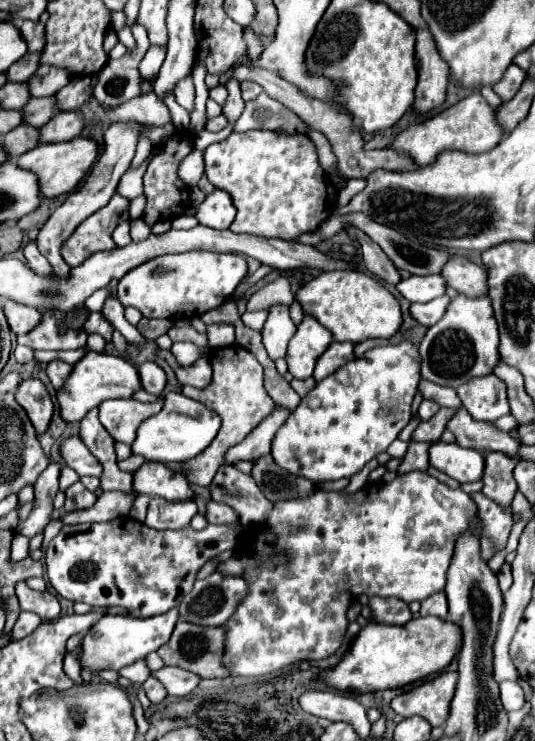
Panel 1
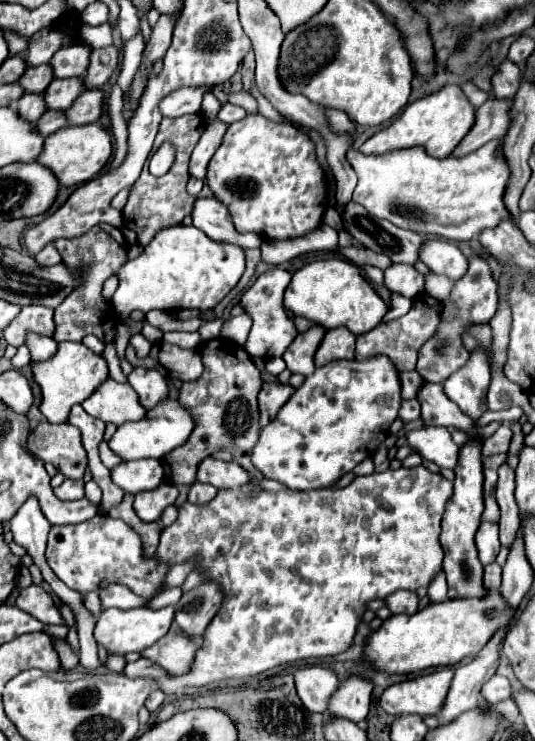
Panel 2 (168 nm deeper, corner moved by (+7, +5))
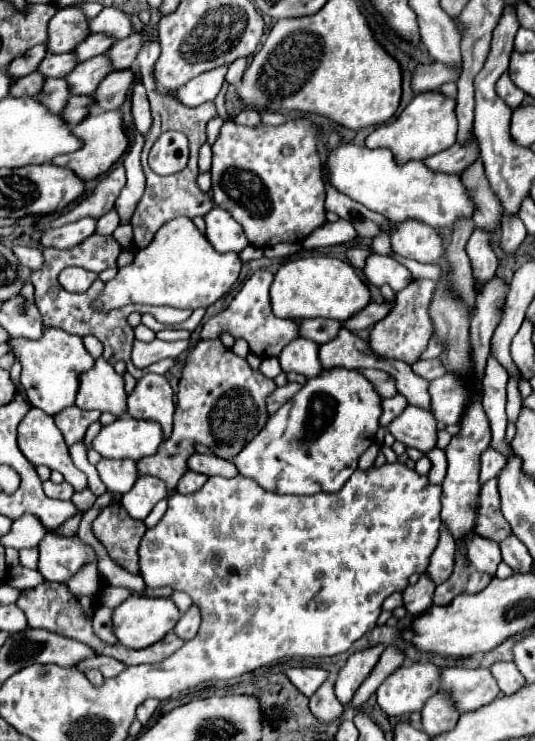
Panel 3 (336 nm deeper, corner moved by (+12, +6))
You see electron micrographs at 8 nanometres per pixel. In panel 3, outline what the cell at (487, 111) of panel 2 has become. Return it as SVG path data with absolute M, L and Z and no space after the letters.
M476 140L466 144L466 146L460 146L460 144L454 144L450 146L448 150L442 150L430 158L424 160L424 164L430 168L430 170L436 170L436 172L444 172L444 174L460 174L472 160L476 160L478 156L478 144Z

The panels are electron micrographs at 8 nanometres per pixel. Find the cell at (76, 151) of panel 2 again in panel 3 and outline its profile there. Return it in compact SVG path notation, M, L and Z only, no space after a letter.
M112 110L112 112L92 112L86 120L82 120L80 124L76 124L74 134L78 138L84 140L84 146L72 154L64 154L64 156L56 156L52 162L58 166L66 166L70 170L74 170L80 178L84 180L94 180L98 176L102 176L104 172L108 172L118 160L120 156L126 152L128 148L128 136L124 130L124 120L122 120L122 110Z

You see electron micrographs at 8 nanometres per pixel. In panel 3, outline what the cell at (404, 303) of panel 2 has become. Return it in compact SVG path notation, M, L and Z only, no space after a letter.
M370 302L370 304L368 304L368 306L364 306L360 312L356 312L352 318L344 320L344 322L342 322L342 326L350 328L352 332L360 332L360 330L364 330L364 328L374 326L374 324L376 324L378 320L382 320L388 312L390 312L390 310L388 310L386 302L382 302L382 304Z

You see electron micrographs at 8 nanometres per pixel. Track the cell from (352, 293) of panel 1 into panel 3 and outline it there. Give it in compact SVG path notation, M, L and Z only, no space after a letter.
M308 256L282 264L274 274L274 282L270 288L270 304L272 312L278 318L334 318L348 320L358 310L362 310L370 302L370 292L366 284L358 278L354 268L348 262L330 256Z

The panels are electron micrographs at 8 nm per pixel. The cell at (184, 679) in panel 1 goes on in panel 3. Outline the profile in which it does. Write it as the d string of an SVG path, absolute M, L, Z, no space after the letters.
M94 656L94 658L88 658L88 660L80 660L80 664L76 664L78 670L82 672L88 672L92 668L100 670L104 678L112 678L116 674L120 674L126 666L122 662L118 662L116 658L108 658L108 656Z

